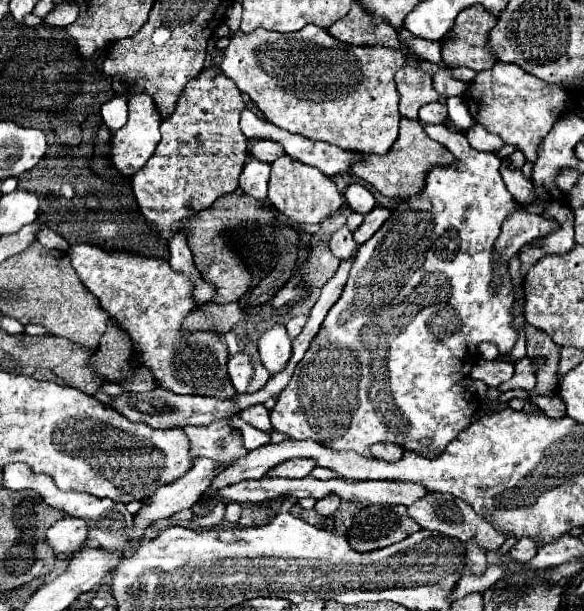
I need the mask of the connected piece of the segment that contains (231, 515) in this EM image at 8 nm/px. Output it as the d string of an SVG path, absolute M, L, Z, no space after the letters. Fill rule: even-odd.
M229 502L227 510L225 510L225 522L229 522L229 526L235 526L239 518L241 518L241 504L239 502Z

